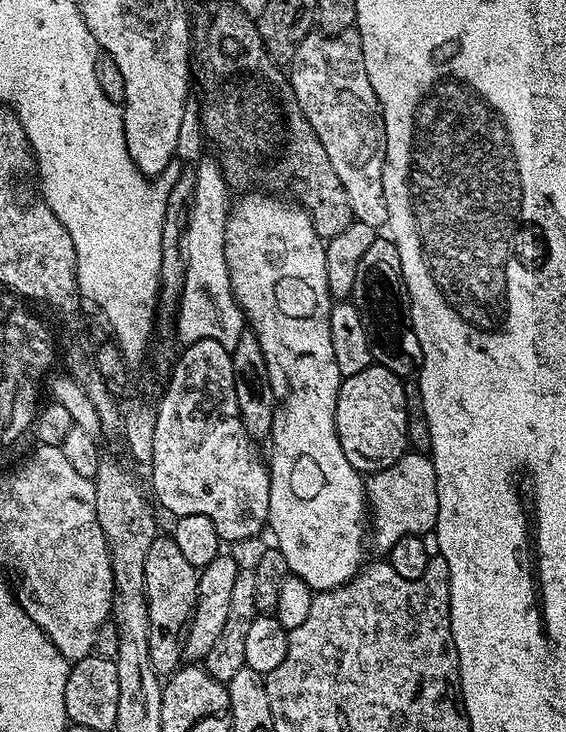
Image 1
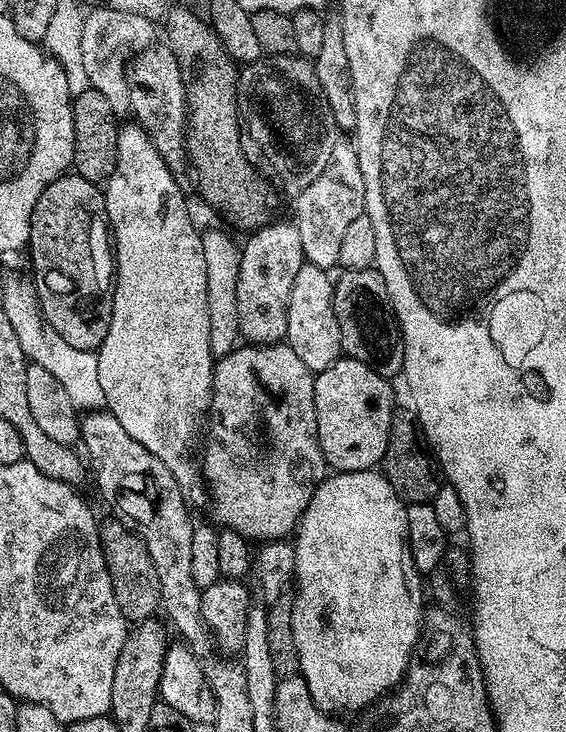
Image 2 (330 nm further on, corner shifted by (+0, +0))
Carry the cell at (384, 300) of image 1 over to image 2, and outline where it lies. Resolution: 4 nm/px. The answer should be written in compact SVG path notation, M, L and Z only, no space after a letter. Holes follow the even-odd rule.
M375 267L344 270L339 274L332 286L332 305L334 318L338 318L341 353L349 360L368 364L379 376L399 377L404 371L404 339L382 274Z

